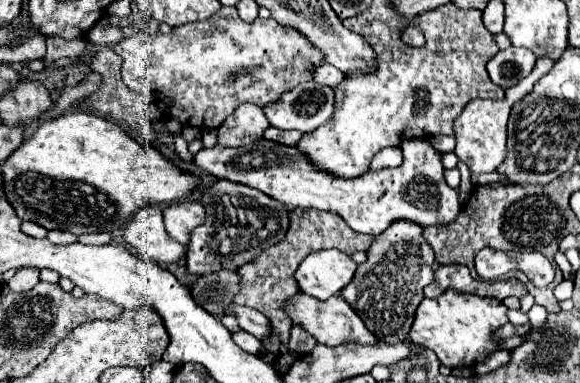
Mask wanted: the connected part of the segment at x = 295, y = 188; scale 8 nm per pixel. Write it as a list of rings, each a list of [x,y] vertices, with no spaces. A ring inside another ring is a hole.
[[[267,139],[255,141],[249,147],[211,147],[195,155],[195,165],[219,179],[241,183],[263,191],[287,209],[321,209],[341,215],[347,225],[363,235],[379,235],[397,219],[411,219],[423,227],[449,225],[461,211],[457,191],[445,183],[441,153],[429,141],[403,141],[403,163],[395,169],[367,171],[355,179],[339,179],[331,173],[315,169],[297,147],[285,147]]]

